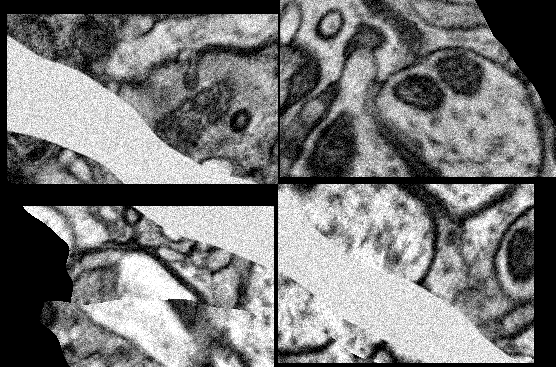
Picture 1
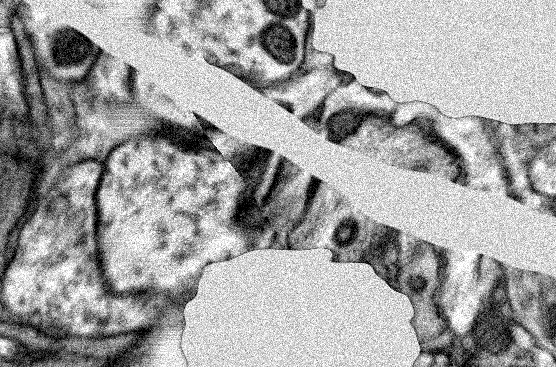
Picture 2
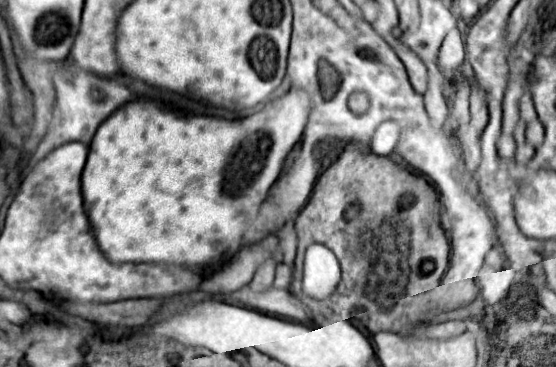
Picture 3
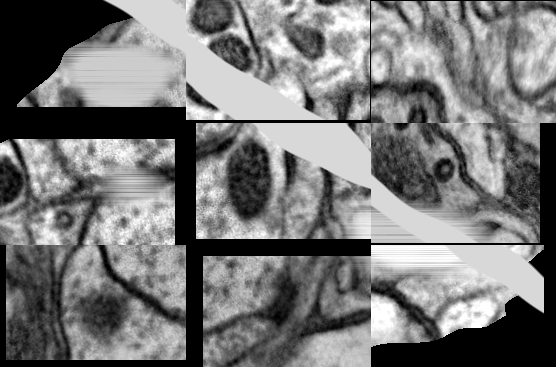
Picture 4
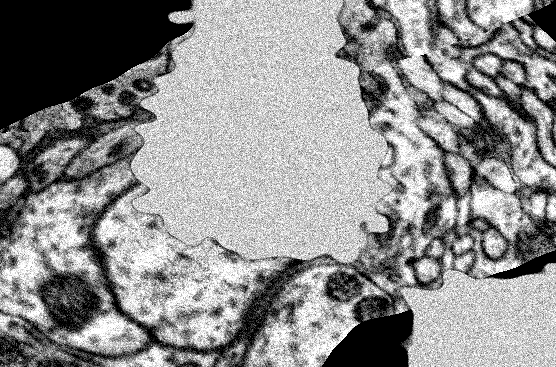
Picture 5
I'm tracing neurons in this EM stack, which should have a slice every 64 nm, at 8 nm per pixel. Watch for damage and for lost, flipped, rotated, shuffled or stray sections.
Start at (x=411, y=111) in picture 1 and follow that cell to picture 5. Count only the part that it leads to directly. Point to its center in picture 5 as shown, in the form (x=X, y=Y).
(x=309, y=340)

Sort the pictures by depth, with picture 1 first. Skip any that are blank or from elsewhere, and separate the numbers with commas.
1, 2, 3, 4, 5

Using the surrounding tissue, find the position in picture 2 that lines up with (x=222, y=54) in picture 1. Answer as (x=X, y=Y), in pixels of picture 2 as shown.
(x=450, y=158)

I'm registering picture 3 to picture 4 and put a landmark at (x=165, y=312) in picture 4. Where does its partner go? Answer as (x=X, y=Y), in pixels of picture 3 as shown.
(x=100, y=243)

